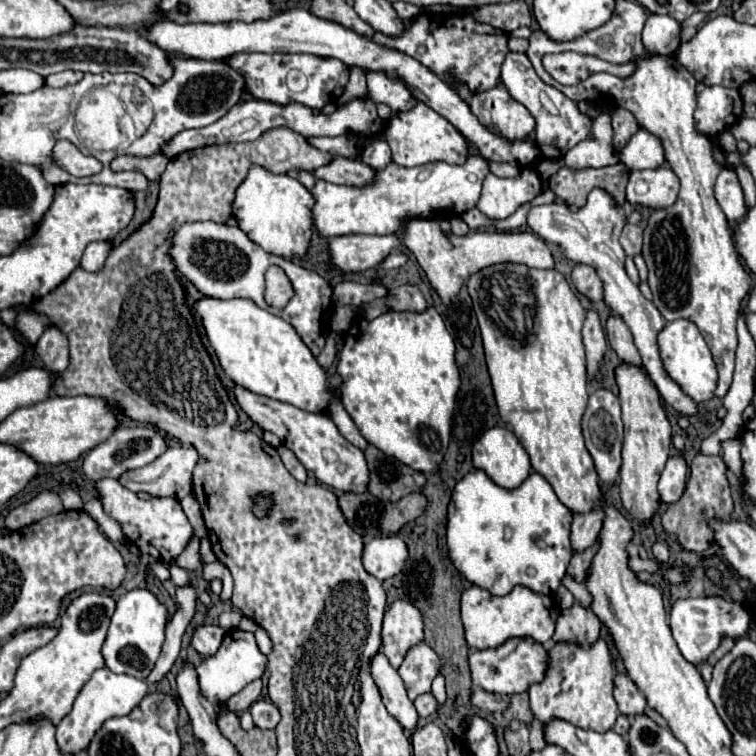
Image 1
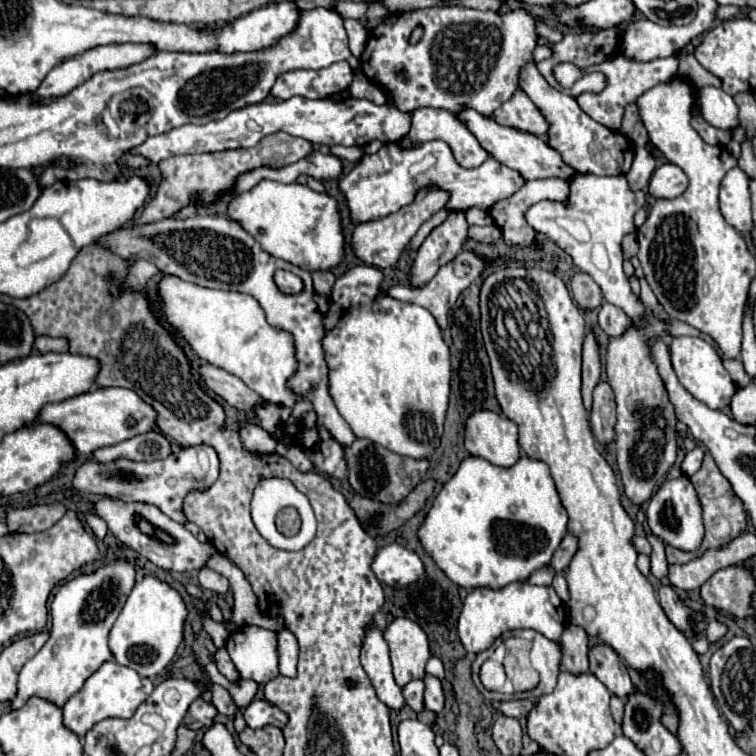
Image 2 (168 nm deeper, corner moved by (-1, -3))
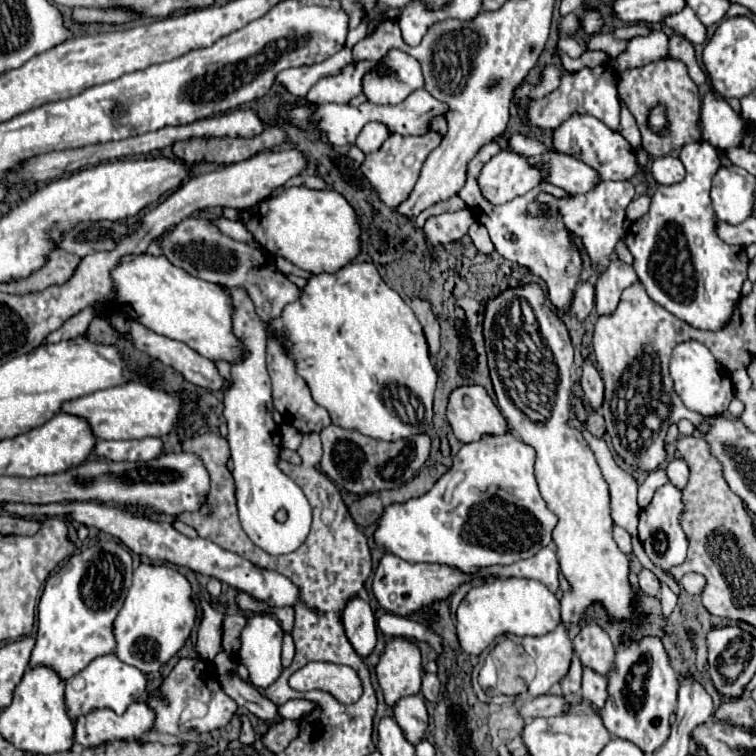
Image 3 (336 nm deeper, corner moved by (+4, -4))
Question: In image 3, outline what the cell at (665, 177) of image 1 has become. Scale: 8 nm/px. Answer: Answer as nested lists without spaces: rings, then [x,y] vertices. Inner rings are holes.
[[[663,156],[655,158],[651,164],[651,174],[657,184],[671,186],[685,178],[685,168],[677,156]]]

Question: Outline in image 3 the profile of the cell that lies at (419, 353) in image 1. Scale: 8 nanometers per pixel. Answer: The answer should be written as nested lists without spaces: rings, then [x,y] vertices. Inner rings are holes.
[[[351,262],[335,274],[313,276],[303,288],[301,300],[287,304],[283,316],[273,320],[271,326],[275,330],[283,328],[287,350],[297,364],[297,372],[307,380],[313,400],[329,412],[333,424],[345,430],[357,430],[369,438],[381,438],[385,442],[395,442],[413,434],[425,434],[429,430],[433,420],[437,370],[429,358],[429,344],[425,340],[423,326],[403,298],[383,282],[373,264]],[[389,384],[403,386],[415,394],[423,404],[423,416],[415,418],[413,424],[405,424],[399,416],[395,416],[383,400],[383,390]]]

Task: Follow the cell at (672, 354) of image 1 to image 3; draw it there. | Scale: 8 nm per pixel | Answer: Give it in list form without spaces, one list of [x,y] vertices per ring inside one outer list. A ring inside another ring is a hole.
[[[687,340],[687,342],[681,342],[673,348],[671,378],[675,382],[675,392],[679,394],[683,404],[689,410],[695,410],[703,416],[723,414],[727,410],[731,398],[735,396],[729,372],[713,358],[709,348],[697,340]]]

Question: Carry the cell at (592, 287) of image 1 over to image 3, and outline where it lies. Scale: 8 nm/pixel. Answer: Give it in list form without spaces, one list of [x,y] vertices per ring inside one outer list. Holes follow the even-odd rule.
[[[581,282],[573,294],[571,312],[579,320],[585,320],[593,308],[595,308],[595,286],[591,282]]]

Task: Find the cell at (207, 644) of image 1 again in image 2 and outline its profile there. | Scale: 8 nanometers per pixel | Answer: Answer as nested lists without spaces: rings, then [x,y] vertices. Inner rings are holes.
[[[226,649],[216,651],[216,653],[212,655],[212,659],[216,661],[216,665],[218,665],[220,673],[222,673],[228,681],[232,681],[232,683],[238,683],[238,681],[240,681],[240,673],[238,673],[238,669],[234,667],[234,663],[230,661],[230,657],[228,657]]]

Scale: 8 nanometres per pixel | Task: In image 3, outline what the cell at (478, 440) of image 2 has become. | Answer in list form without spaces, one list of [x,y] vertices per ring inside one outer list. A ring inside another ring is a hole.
[[[461,386],[451,392],[447,420],[461,444],[477,442],[485,434],[501,436],[509,426],[481,386]]]

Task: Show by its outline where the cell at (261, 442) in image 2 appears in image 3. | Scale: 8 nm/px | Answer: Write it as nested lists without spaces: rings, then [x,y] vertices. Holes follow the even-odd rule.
[[[227,290],[233,300],[235,316],[233,316],[233,332],[243,340],[247,348],[247,358],[241,364],[231,366],[233,384],[225,390],[225,418],[229,426],[229,446],[233,460],[233,478],[235,478],[235,494],[239,520],[245,534],[251,538],[255,546],[265,550],[267,554],[289,554],[295,552],[311,530],[311,506],[303,494],[303,490],[277,468],[281,436],[279,426],[273,422],[273,400],[271,400],[271,382],[265,370],[265,328],[259,316],[255,314],[253,302],[249,296],[239,290]],[[285,508],[289,520],[279,524],[275,520],[275,512]]]

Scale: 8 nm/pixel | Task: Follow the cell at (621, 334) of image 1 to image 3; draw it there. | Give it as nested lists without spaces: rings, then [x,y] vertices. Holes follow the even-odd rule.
[[[615,260],[609,264],[607,272],[603,272],[597,280],[595,286],[595,308],[597,308],[597,316],[609,316],[613,314],[613,310],[617,310],[617,302],[619,296],[623,292],[623,288],[631,286],[639,282],[635,270],[631,266],[627,266],[621,260]]]

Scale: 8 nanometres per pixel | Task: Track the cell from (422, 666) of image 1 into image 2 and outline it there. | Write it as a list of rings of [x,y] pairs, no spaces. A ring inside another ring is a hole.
[[[410,681],[410,685],[406,685],[406,687],[402,689],[404,701],[406,701],[406,705],[408,705],[414,713],[422,713],[422,711],[424,711],[422,693],[424,693],[424,681]]]

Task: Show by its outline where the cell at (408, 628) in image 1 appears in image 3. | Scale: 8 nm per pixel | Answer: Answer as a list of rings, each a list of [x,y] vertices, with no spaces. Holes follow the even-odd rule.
[[[401,636],[391,638],[377,664],[377,680],[383,688],[385,702],[395,706],[399,698],[419,694],[421,678],[423,666],[417,644]]]

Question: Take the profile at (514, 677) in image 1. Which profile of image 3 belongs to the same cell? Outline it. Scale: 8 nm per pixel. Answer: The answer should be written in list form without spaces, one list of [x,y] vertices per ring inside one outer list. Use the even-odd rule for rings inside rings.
[[[561,624],[557,630],[545,636],[523,636],[519,642],[529,656],[535,656],[537,664],[537,676],[531,682],[527,694],[531,698],[547,694],[549,688],[555,682],[561,682],[561,678],[567,674],[573,656],[573,646],[565,626]]]

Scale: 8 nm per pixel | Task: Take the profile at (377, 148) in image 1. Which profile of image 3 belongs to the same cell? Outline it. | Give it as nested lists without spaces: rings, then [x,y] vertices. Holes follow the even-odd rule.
[[[369,122],[369,124],[361,130],[361,134],[357,136],[357,142],[355,142],[355,144],[367,154],[367,152],[377,150],[377,148],[385,142],[387,136],[389,136],[389,130],[387,130],[385,124],[381,124],[381,122]]]

